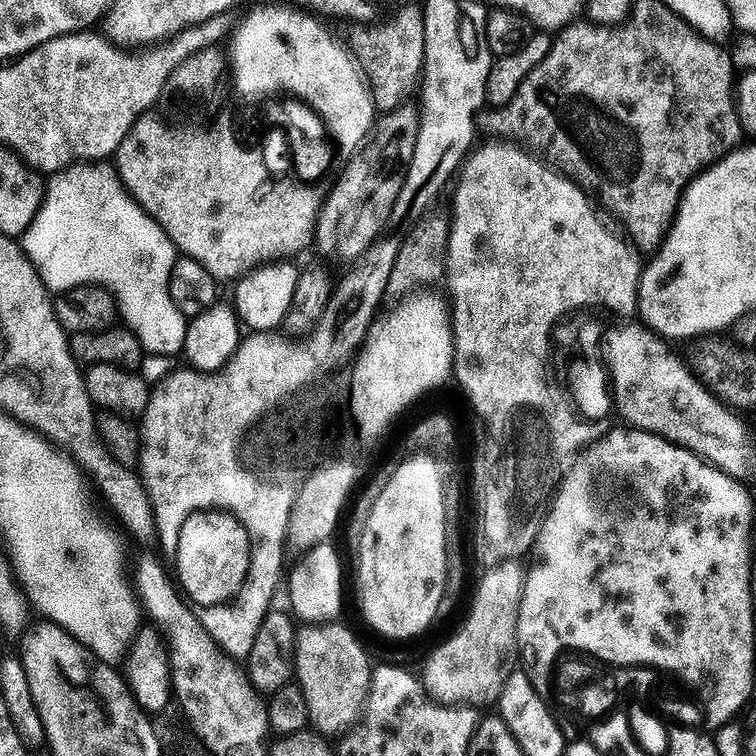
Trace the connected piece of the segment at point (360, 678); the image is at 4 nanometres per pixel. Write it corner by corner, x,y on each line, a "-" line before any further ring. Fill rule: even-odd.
333,622
308,626
296,637
294,680
304,696
307,723
324,738
343,737
360,723
374,671
373,665
368,665
368,656
359,638
342,625

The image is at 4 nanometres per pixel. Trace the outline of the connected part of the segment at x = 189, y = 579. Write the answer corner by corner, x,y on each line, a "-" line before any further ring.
227,513
224,516
212,516
212,514
196,516
184,528
184,534
182,534
182,553
179,553
179,558
175,561
180,580
178,576
177,579
179,585
181,586
182,584
183,586
181,586
183,593
185,594
186,592
194,603
200,605
201,609
221,607
221,603
228,599
240,584
242,562
240,559
232,557
238,552
241,528
240,520
232,513

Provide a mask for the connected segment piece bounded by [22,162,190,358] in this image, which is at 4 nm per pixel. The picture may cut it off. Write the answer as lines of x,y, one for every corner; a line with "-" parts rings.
84,162
53,175
51,180
52,185
46,188
46,195
31,228
22,237
22,247
36,267
44,287
56,294
85,286
107,288
116,298
123,323
129,332
138,337
145,353
169,358
180,356
184,351
190,320
170,298
168,282
178,259
171,238
133,200
115,167
107,163

